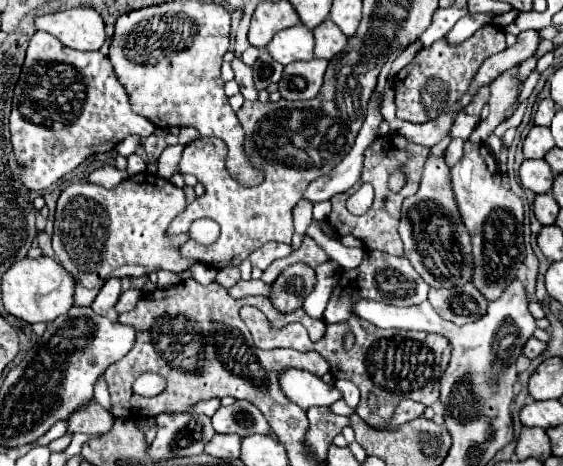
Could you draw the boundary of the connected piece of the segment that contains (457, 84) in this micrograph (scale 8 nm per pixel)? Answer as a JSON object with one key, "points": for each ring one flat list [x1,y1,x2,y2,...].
{"points":[[494,24,483,26,457,46,451,46,445,40,437,40,431,48,423,48,413,58,413,62,407,64,395,78,395,82,399,82,395,84,397,116,407,122,427,122,443,112,449,112,463,98,463,94,469,92,483,60,497,52,503,52,505,48,505,32]]}

